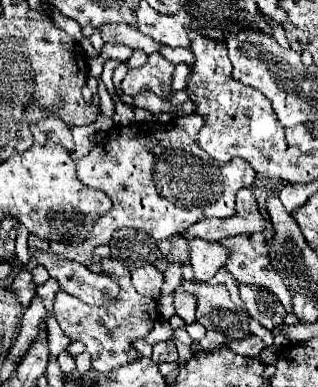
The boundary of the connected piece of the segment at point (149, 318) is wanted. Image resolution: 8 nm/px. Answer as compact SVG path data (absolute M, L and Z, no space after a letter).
M102 259L102 273L114 279L122 279L118 281L120 283L118 297L110 305L86 305L76 297L68 297L68 293L58 291L56 319L70 341L82 341L86 345L86 351L92 355L92 367L100 371L108 371L142 359L142 355L134 349L132 343L144 339L152 331L158 317L158 305L150 297L140 297L136 289L132 289L130 269L120 261Z

